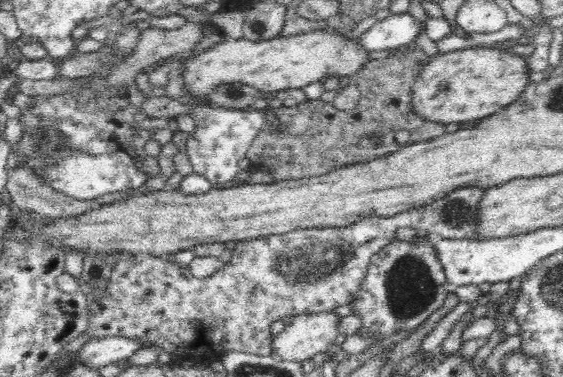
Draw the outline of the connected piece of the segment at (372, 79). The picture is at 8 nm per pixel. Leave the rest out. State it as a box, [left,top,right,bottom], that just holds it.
[246,50,446,183]

